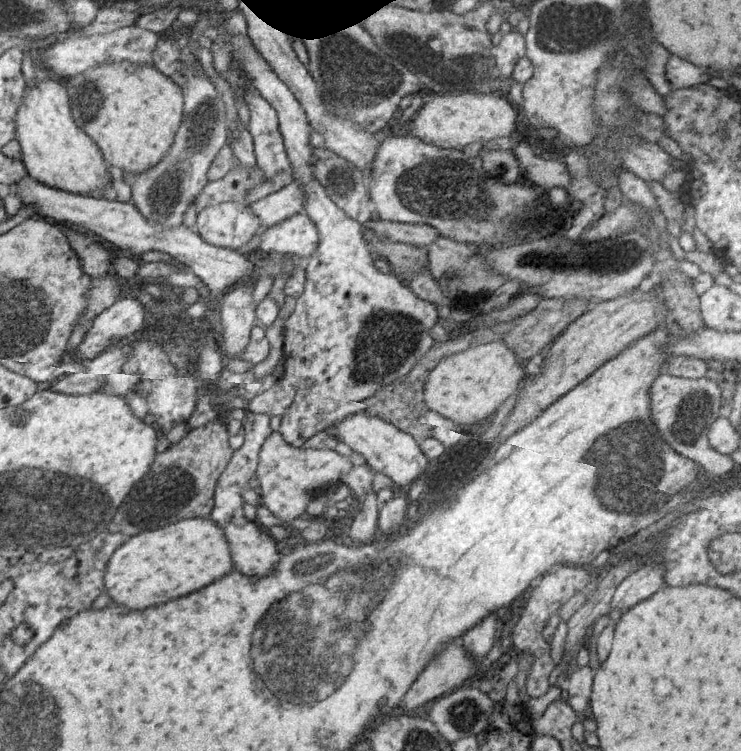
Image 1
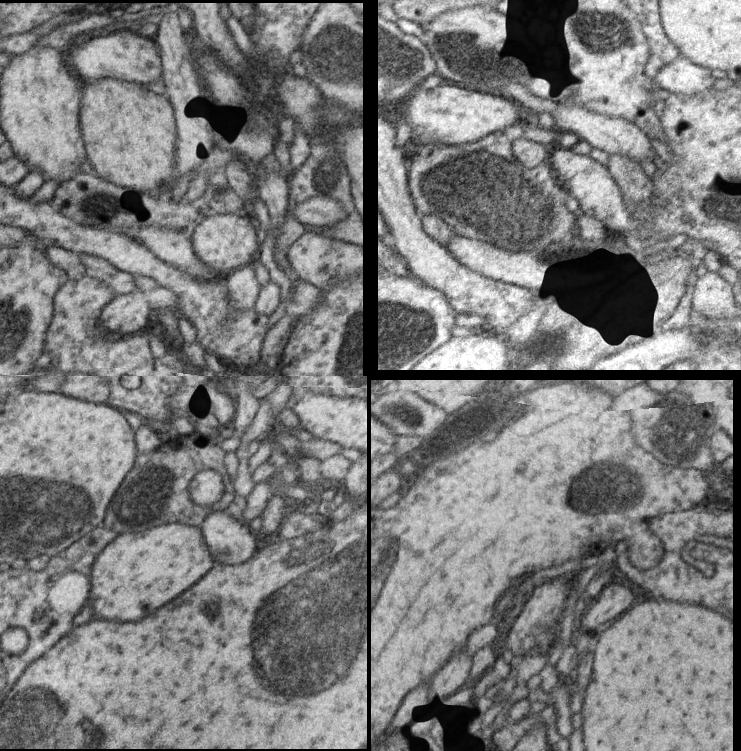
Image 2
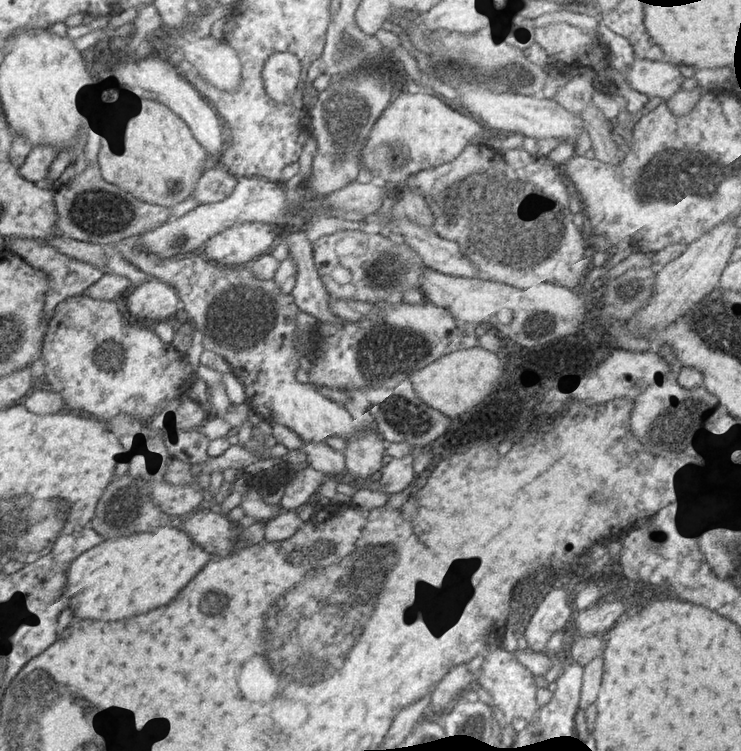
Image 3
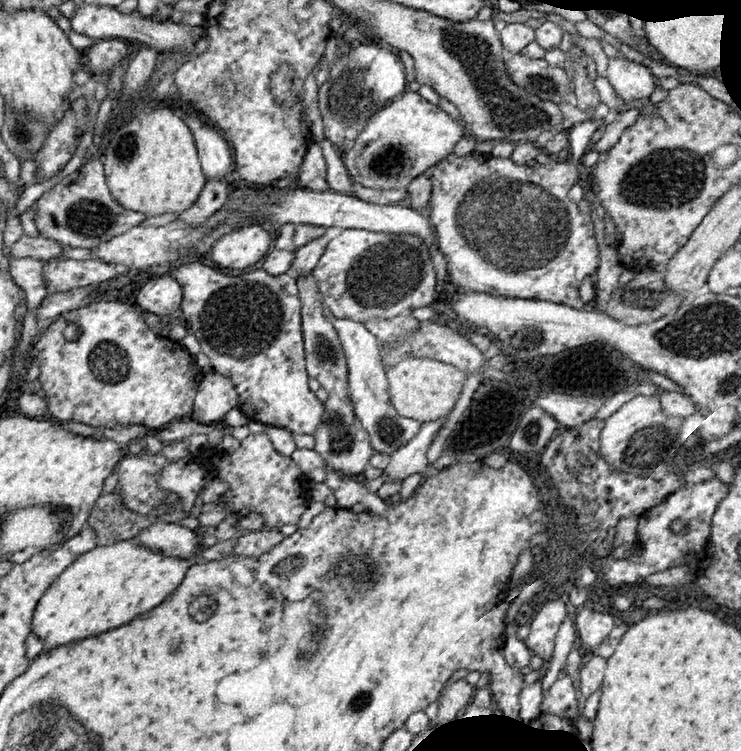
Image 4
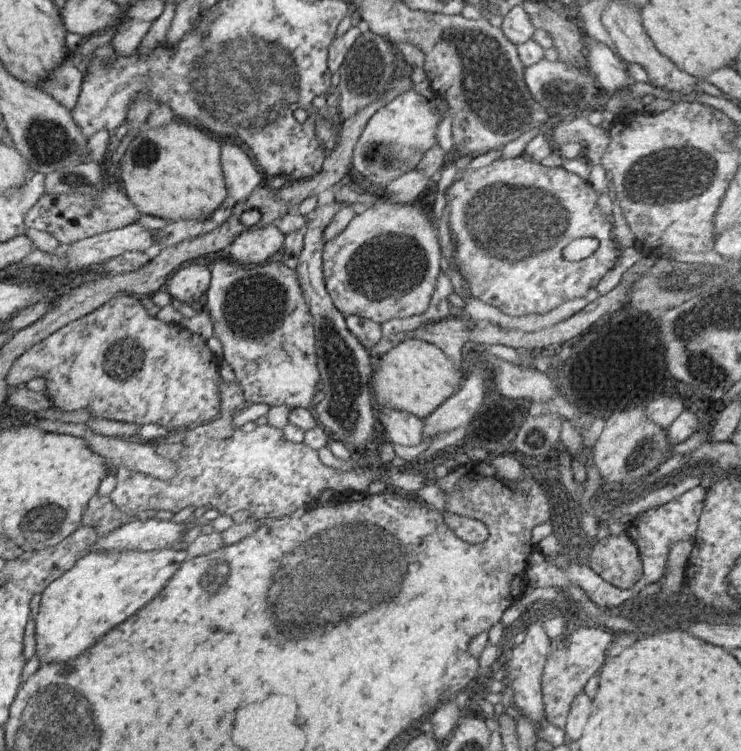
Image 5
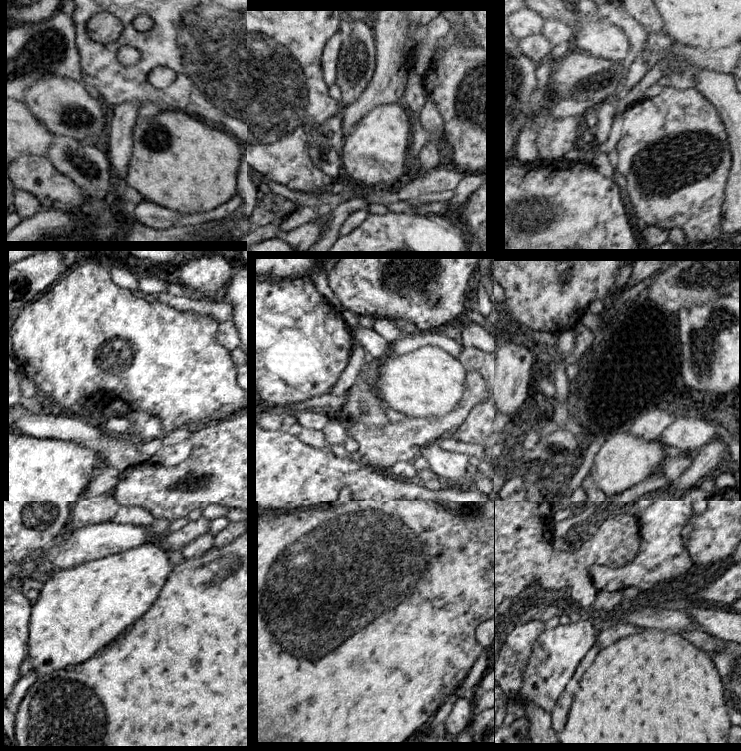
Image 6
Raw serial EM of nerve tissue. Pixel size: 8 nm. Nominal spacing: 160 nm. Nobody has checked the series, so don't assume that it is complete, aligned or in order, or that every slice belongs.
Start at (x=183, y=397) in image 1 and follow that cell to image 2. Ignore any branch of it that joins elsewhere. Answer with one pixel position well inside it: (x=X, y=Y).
(x=78, y=346)

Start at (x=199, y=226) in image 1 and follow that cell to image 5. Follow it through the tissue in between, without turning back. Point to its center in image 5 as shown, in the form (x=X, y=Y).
(x=261, y=244)

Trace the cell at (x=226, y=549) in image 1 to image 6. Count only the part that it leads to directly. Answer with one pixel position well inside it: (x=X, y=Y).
(x=84, y=608)

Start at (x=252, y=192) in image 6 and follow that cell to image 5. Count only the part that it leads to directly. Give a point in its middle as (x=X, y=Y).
(x=242, y=179)

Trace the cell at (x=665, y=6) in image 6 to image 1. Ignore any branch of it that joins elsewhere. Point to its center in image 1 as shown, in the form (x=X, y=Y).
(x=713, y=1)

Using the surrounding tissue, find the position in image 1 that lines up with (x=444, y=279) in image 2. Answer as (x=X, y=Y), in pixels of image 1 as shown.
(x=437, y=284)

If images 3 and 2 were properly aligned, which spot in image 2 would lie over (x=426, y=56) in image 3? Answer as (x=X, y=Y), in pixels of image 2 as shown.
(x=449, y=40)

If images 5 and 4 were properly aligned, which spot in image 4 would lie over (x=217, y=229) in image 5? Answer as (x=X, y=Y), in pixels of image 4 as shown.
(x=204, y=237)

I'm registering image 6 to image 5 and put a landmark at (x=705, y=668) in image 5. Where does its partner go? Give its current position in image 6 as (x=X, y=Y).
(x=681, y=657)

